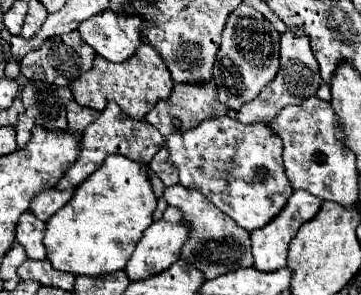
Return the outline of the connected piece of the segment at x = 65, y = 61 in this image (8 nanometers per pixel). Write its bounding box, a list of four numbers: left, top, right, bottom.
[21,31,95,87]

